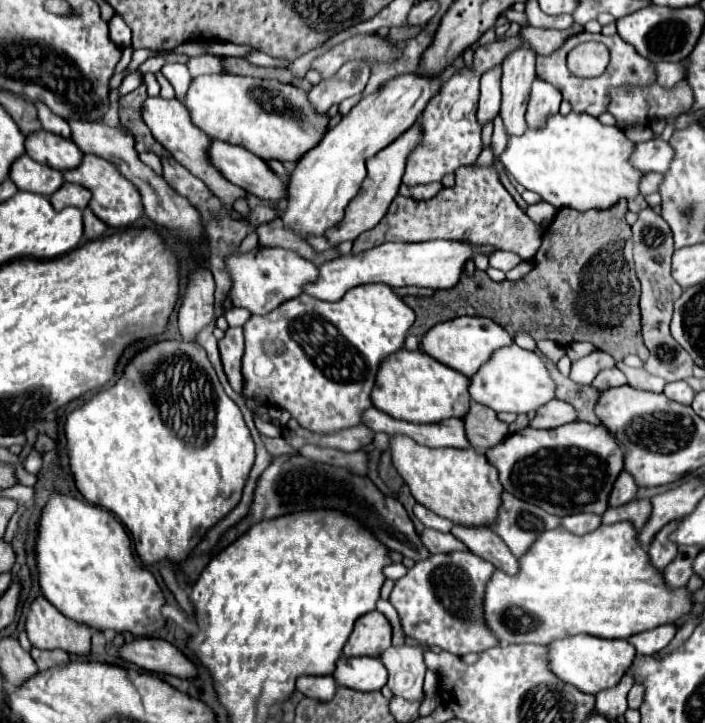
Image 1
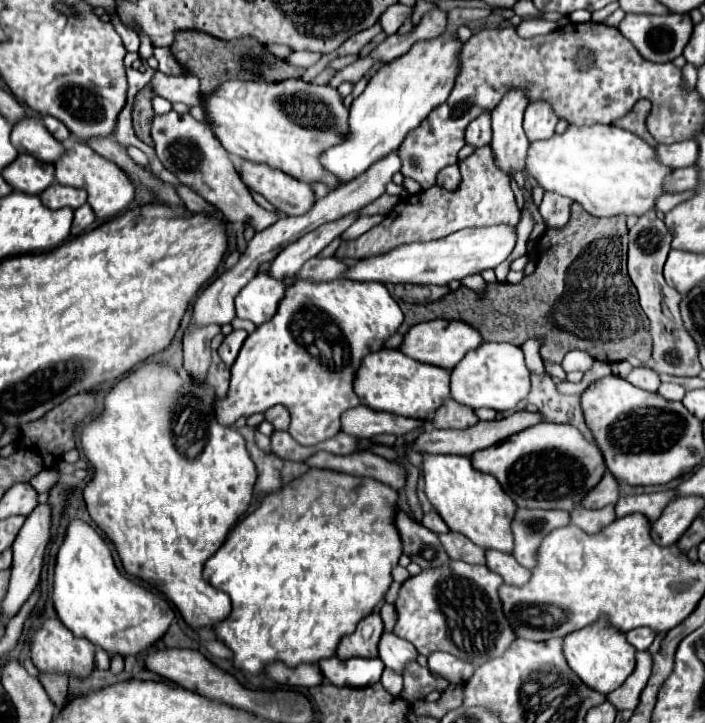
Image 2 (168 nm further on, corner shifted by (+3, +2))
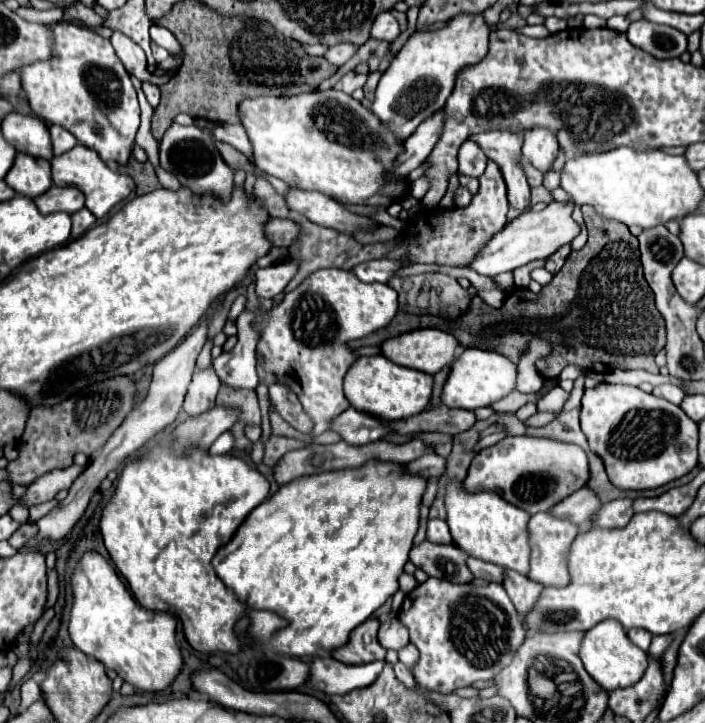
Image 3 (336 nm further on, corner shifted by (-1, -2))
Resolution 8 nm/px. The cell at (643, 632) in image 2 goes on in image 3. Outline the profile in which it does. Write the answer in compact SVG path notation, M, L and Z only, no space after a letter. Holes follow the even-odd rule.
M630 629L630 631L628 631L628 639L630 639L634 645L638 645L642 651L648 651L650 641L652 641L652 635L650 635L648 631L634 631L634 629Z

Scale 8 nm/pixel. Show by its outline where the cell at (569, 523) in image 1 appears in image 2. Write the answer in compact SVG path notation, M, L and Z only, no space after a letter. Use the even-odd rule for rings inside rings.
M614 505L604 507L600 511L598 509L580 509L580 507L572 511L572 523L586 533L598 533L600 529L610 525L614 519L616 519Z

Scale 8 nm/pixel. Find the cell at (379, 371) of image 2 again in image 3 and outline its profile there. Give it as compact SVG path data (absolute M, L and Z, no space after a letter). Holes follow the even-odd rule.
M384 355L362 357L354 367L350 367L350 375L346 375L346 397L352 401L350 405L362 413L376 415L384 421L400 421L422 413L430 405L434 379L428 373L408 369L392 363Z

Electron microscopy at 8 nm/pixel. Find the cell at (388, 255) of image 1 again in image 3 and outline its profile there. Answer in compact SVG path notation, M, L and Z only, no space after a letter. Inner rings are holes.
M552 201L540 213L524 211L520 217L506 223L498 233L494 233L484 243L484 247L470 259L470 263L466 267L474 269L478 275L486 275L486 277L494 279L496 275L506 273L506 271L514 271L516 267L526 265L534 259L550 257L560 245L570 243L580 233L580 227L572 219L572 209L574 209L574 205L564 205L564 203Z

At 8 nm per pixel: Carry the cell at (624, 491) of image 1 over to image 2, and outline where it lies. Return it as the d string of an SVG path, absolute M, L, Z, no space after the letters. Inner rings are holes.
M606 471L606 475L602 477L602 483L598 483L598 487L594 487L594 491L590 491L590 495L586 495L586 499L582 501L582 507L584 509L602 509L616 501L618 501L618 481L614 479L614 475L610 475L610 471Z

